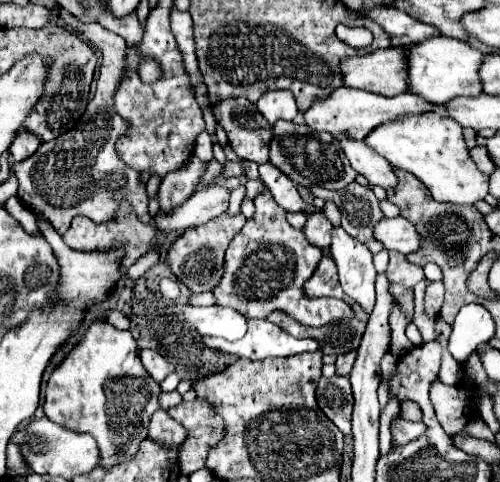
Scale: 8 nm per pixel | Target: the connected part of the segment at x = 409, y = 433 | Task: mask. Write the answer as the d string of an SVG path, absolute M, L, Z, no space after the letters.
M400 413L394 415L392 423L390 423L390 433L392 433L392 445L406 445L414 439L420 437L420 433L424 433L424 425L418 421L408 421L404 419Z

